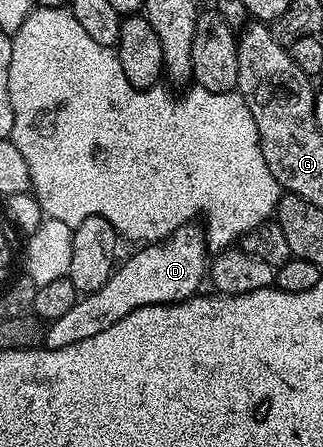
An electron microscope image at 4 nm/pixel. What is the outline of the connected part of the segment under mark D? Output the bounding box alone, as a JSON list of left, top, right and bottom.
[44,226,208,349]

